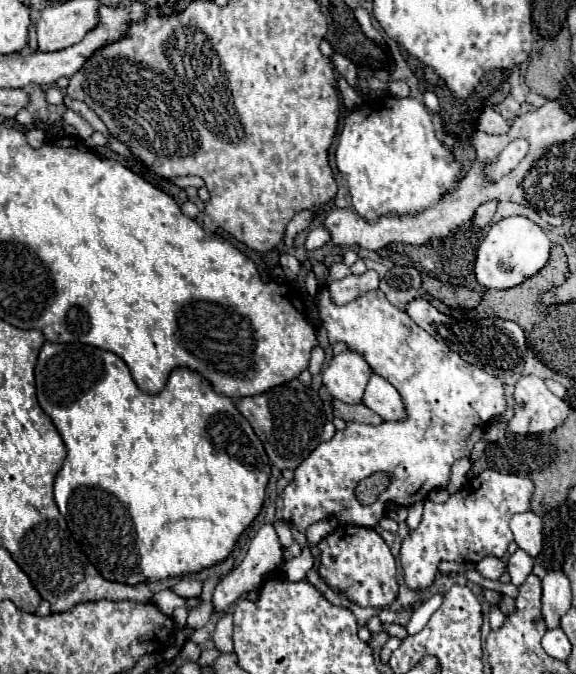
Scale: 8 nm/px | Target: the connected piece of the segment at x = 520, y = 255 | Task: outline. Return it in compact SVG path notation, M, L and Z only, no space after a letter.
M506 217L490 227L476 257L476 279L486 289L510 289L536 275L550 257L550 239L526 217Z

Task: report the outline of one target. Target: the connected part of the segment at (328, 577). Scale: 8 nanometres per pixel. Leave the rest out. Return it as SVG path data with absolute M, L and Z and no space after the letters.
M340 525L326 539L320 541L322 567L320 577L334 589L340 589L352 603L360 607L386 607L398 595L396 583L396 561L390 553L390 547L370 527L358 525Z

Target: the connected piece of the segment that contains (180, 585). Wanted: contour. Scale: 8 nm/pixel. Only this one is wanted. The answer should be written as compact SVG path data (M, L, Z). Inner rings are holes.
M184 577L184 579L180 579L180 581L172 587L172 591L174 591L176 595L180 595L180 597L196 597L196 595L202 591L202 581Z

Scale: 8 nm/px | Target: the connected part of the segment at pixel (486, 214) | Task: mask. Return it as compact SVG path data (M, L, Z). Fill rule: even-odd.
M496 201L484 203L484 205L482 205L482 207L478 207L478 211L476 211L474 225L476 225L476 227L480 227L480 229L484 229L484 227L486 227L486 225L492 221L494 213L496 213Z

